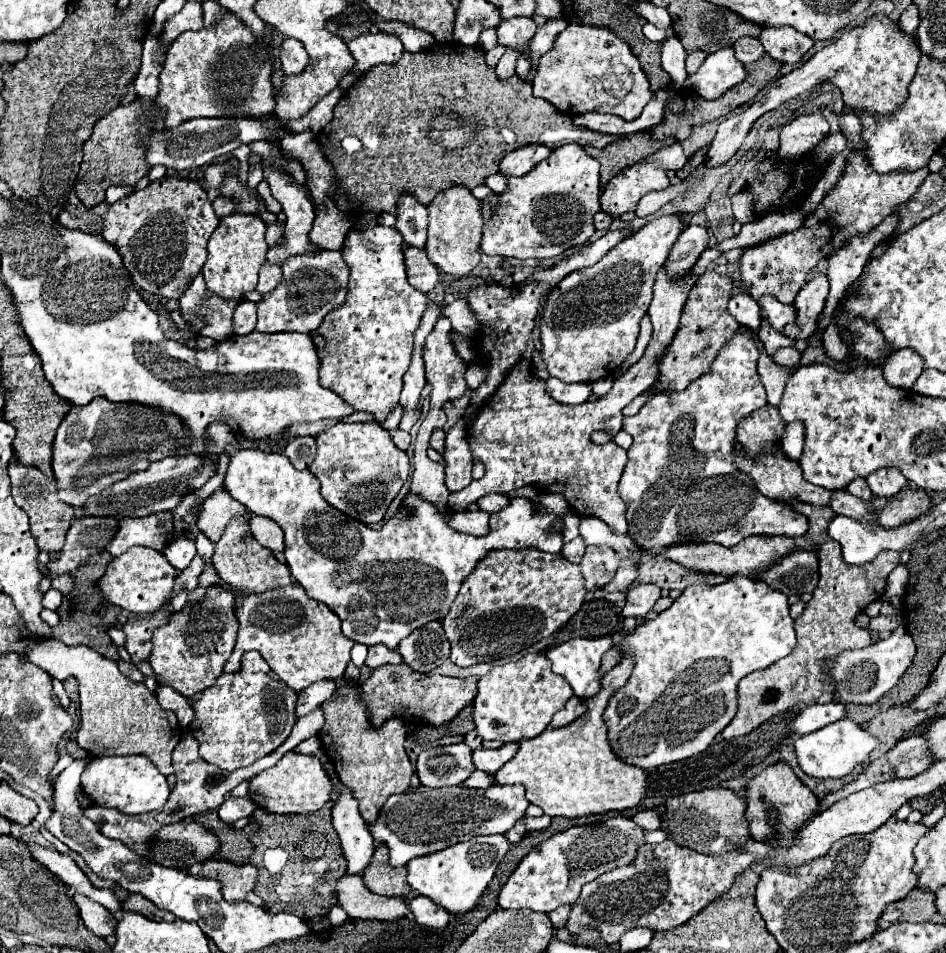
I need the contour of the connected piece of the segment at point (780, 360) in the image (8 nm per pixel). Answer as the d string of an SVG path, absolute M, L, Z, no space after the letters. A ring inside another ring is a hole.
M790 346L790 348L778 350L772 358L776 364L782 364L782 366L798 366L800 364L800 350Z

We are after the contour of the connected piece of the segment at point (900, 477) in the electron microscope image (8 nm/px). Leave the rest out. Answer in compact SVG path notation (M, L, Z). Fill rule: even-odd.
M880 468L872 472L866 482L874 496L894 496L908 484L908 480L898 468Z

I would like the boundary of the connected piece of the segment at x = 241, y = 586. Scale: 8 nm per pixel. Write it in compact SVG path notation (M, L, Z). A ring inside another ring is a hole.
M232 520L226 528L226 532L222 534L220 542L216 544L216 552L214 552L214 566L220 574L220 578L234 590L238 590L240 594L244 592L244 596L250 596L250 594L260 594L268 588L278 588L278 586L286 586L292 582L290 578L290 572L288 572L288 566L278 562L270 550L266 550L264 546L260 546L252 532L250 532L250 526L246 520Z

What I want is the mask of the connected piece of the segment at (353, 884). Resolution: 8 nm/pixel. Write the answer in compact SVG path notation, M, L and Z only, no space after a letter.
M342 876L336 886L336 896L338 904L346 910L350 918L360 918L360 920L380 920L380 922L396 922L408 914L408 904L402 898L386 898L372 894L364 882L362 876Z

